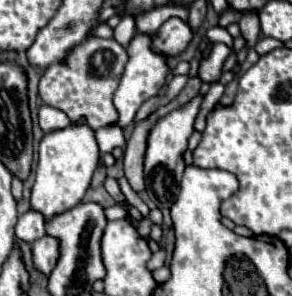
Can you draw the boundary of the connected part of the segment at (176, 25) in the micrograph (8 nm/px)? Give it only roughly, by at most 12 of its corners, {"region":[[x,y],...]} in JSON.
{"region":[[173,17],[151,37],[151,49],[175,57],[193,39],[191,27]]}

